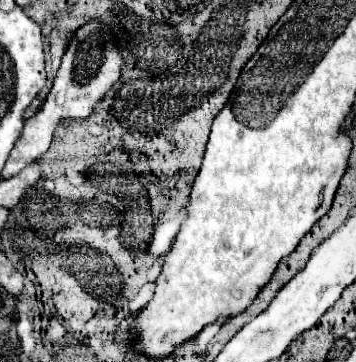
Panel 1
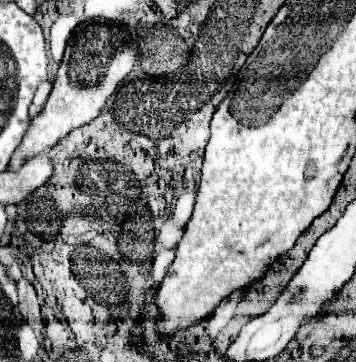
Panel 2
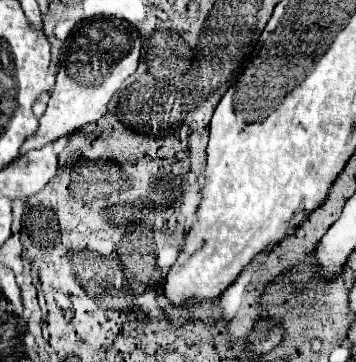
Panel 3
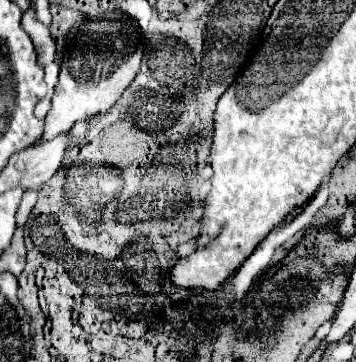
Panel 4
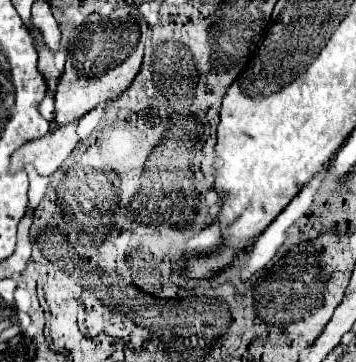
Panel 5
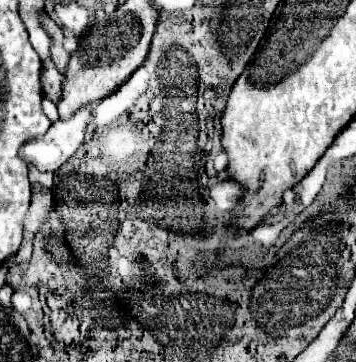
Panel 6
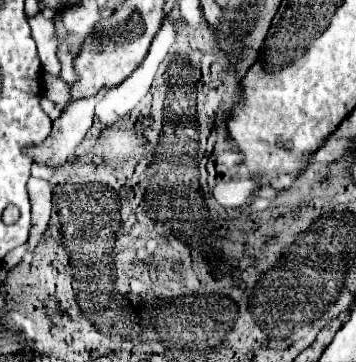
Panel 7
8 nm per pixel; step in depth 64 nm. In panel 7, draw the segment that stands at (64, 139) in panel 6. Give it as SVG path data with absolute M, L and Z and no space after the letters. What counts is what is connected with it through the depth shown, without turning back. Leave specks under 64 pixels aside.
M102 88L92 98L80 98L72 104L68 104L66 110L62 110L60 118L52 124L52 134L46 138L40 146L28 148L28 156L32 156L34 162L42 164L62 164L68 156L74 154L74 148L80 144L80 140L86 136L90 126L90 116L94 114L96 102L104 98L108 88Z

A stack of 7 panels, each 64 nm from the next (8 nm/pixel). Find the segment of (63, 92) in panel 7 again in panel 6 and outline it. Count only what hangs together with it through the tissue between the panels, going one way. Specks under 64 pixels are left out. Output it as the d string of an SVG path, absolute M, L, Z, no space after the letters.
M46 60L42 64L42 88L44 88L44 96L48 100L52 100L54 104L60 102L60 96L62 96L62 74L56 70L52 60Z

